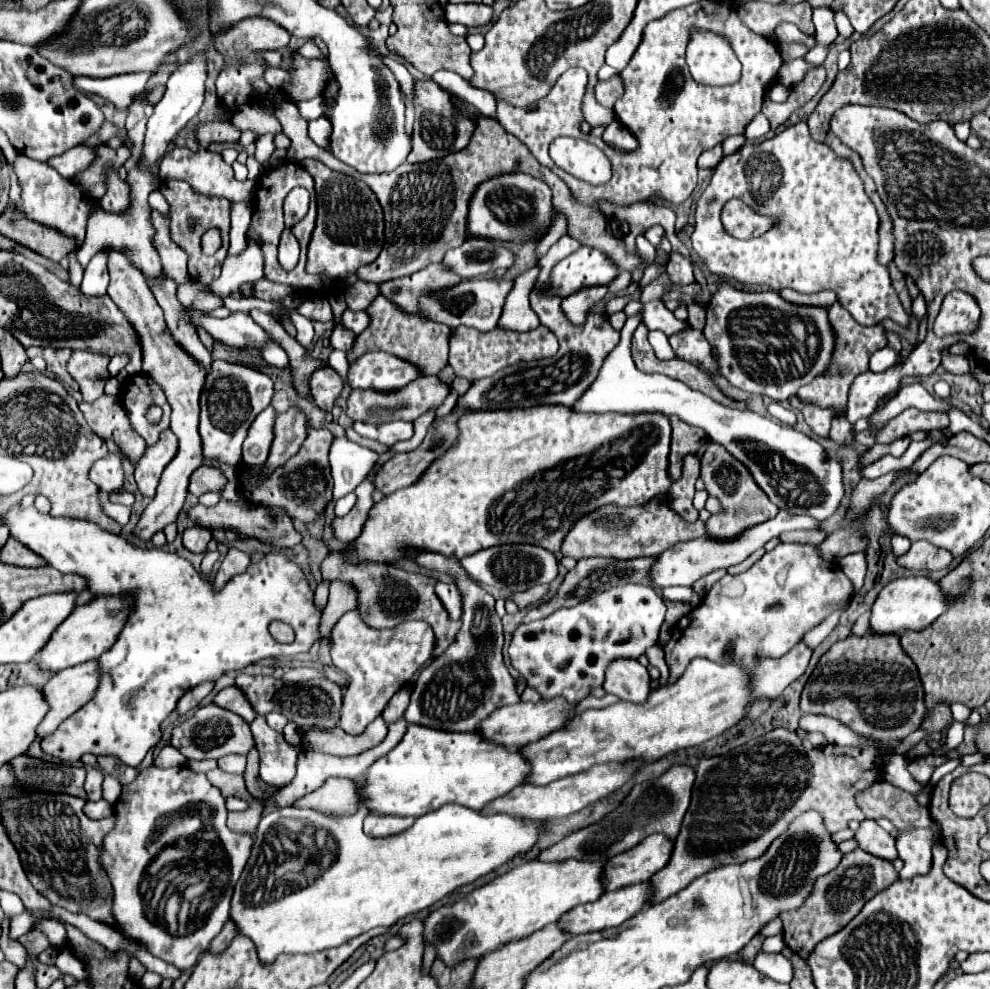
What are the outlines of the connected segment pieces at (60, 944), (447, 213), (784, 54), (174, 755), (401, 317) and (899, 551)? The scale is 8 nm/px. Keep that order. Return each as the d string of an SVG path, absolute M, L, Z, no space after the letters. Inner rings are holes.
M44 919L44 923L34 923L32 929L44 933L50 941L50 947L52 949L64 949L64 941L66 941L66 931L64 931L64 925L60 921L54 921L54 919Z
M284 101L284 103L276 105L276 119L282 125L282 133L288 135L292 141L292 145L288 149L288 161L302 163L304 159L318 159L318 161L324 161L334 171L344 171L344 173L352 175L354 179L364 179L364 183L368 183L368 187L376 193L376 197L382 205L384 225L386 225L384 249L374 263L360 267L356 271L356 275L344 279L344 287L350 287L356 279L384 283L388 279L412 275L432 263L440 263L444 253L450 247L460 247L466 241L468 203L470 203L476 187L488 179L494 179L504 173L516 173L516 171L522 171L526 175L532 175L532 177L548 183L548 187L554 193L554 207L562 209L568 217L568 223L572 225L570 235L588 247L596 247L618 267L619 274L610 284L610 292L617 293L625 290L632 282L632 269L642 267L640 255L628 255L622 239L616 239L616 235L612 235L612 229L608 227L610 221L604 215L594 213L588 205L578 205L570 197L566 183L558 175L554 175L548 167L542 167L532 157L528 147L518 137L508 133L496 119L490 119L490 117L478 119L468 147L464 147L458 153L446 155L442 159L426 161L426 163L416 163L416 165L404 163L396 171L378 173L378 175L360 175L358 171L352 171L352 167L340 163L330 151L320 149L308 137L308 131L306 131L308 123L300 117L294 103Z
M778 43L780 47L780 57L786 61L792 61L796 57L804 57L810 49L804 43Z
M172 745L162 747L162 751L160 751L158 757L154 759L154 763L156 763L158 767L164 767L164 769L168 769L168 767L176 767L176 765L184 767L186 761L188 761L188 759L186 759L176 747L172 747Z
M378 295L370 307L364 309L370 317L370 325L356 337L356 343L352 351L346 353L348 363L352 359L358 359L366 351L388 351L390 355L396 355L408 363L414 363L424 375L438 375L446 363L448 363L448 335L450 327L442 323L424 323L418 317L406 315L400 311L392 301ZM406 349L416 349L416 353L408 353Z
M900 535L892 537L892 553L894 553L896 559L898 559L900 555L904 555L904 553L908 551L908 547L910 547L910 541L908 541L906 537L900 537Z

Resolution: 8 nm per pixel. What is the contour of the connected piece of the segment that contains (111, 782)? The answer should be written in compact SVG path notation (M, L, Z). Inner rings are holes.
M106 775L104 783L102 783L102 799L108 801L108 803L116 803L116 799L120 795L120 789L122 789L122 785L118 783L118 779Z

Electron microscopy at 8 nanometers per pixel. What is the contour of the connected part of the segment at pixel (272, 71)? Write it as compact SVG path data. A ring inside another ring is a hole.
M267 62L264 63L266 68L264 79L274 89L282 88L282 83L290 79L290 75L286 70L282 70L279 67L273 67Z

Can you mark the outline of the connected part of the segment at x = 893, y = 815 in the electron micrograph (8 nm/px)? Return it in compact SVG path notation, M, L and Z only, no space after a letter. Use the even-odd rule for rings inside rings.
M880 781L856 795L856 805L868 819L888 817L896 829L906 827L932 827L932 817L926 807L916 803L914 795L900 787Z

